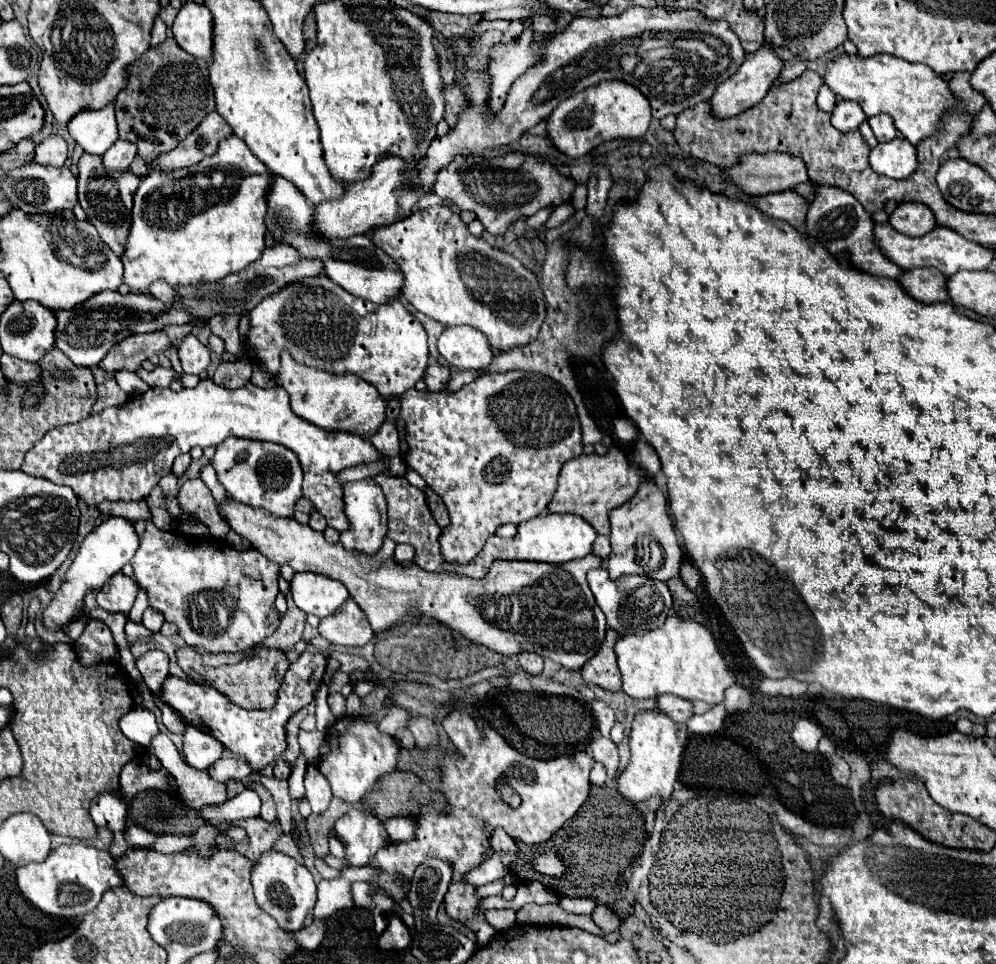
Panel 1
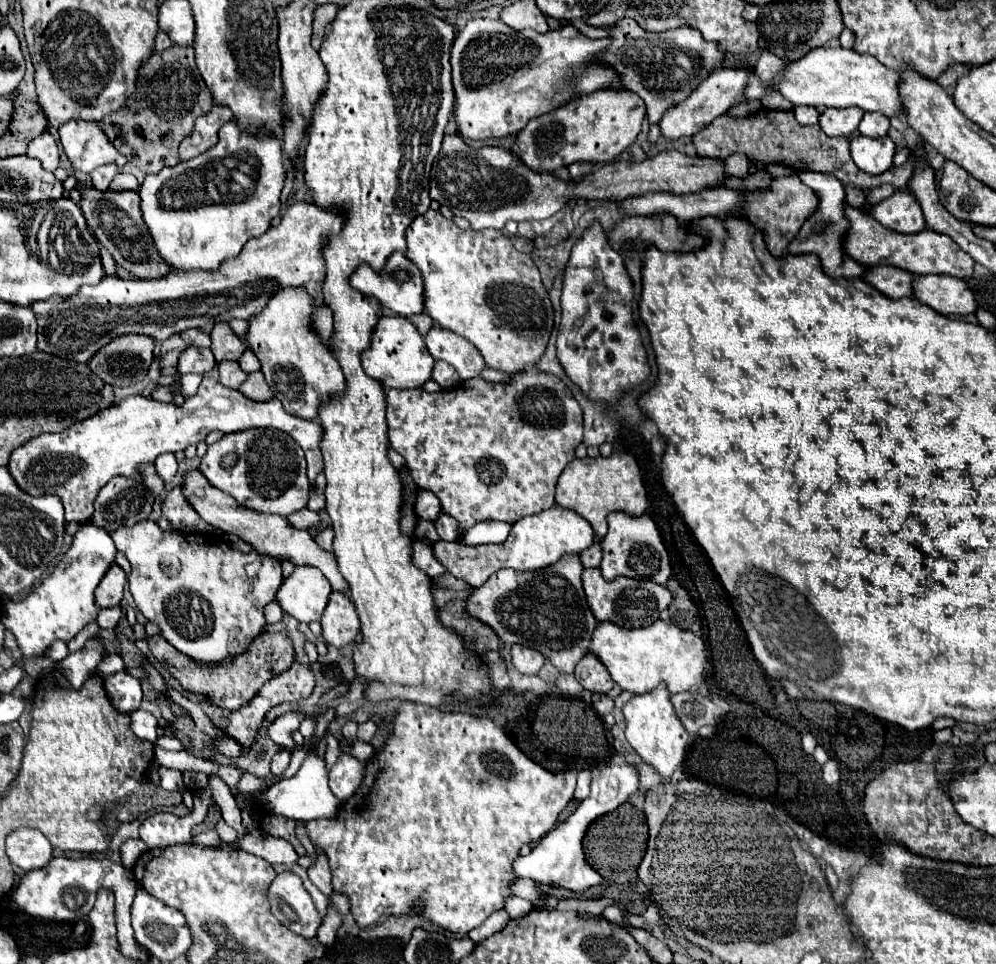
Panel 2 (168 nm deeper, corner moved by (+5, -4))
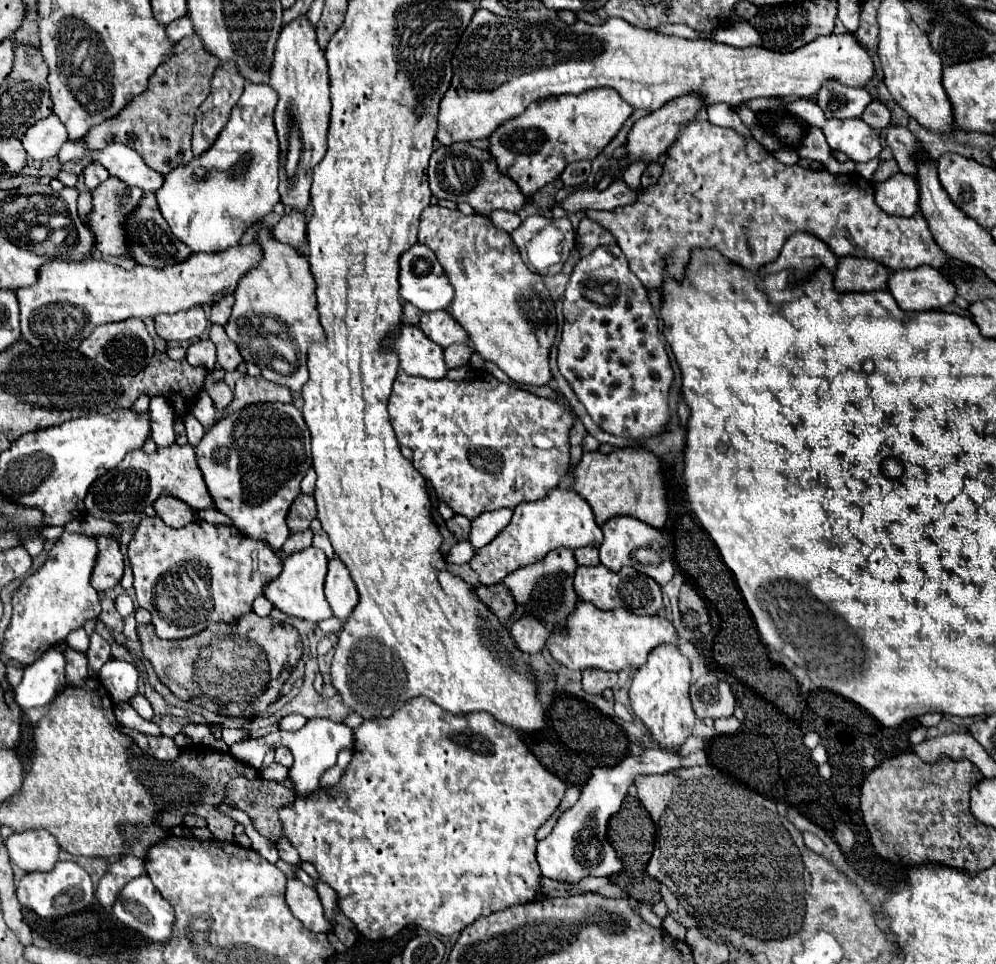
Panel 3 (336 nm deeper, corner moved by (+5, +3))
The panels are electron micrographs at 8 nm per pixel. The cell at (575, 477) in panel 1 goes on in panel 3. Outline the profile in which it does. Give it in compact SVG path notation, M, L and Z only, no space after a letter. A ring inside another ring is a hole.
M624 447L612 451L610 455L602 455L598 451L584 453L580 465L574 469L572 489L588 501L598 525L604 525L608 519L618 515L636 517L658 531L666 525L668 483L662 473L662 461L646 449Z

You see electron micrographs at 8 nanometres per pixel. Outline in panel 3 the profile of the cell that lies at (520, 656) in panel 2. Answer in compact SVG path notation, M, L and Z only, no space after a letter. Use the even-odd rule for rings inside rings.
M524 613L520 615L514 625L510 627L510 633L518 645L518 649L526 655L538 653L544 649L544 643L550 635L550 631L546 629L546 625L542 625L542 621L538 621L538 617Z

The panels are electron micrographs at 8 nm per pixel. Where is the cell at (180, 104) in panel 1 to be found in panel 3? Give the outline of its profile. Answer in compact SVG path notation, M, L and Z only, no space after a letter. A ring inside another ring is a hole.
M198 35L184 37L178 41L178 45L174 45L174 57L156 69L156 73L150 77L148 89L140 97L134 97L134 101L118 117L90 129L90 133L84 137L86 147L90 151L98 151L110 141L130 145L130 149L142 155L148 167L162 175L168 175L174 169L174 163L176 167L190 163L194 159L190 149L194 113L210 91L210 79L218 63L218 57L210 57L206 49L202 49Z

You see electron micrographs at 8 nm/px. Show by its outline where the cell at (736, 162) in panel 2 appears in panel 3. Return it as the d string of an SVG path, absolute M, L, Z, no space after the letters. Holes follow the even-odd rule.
M690 121L690 125L684 127L684 131L680 133L680 137L676 139L676 143L670 147L668 151L668 159L664 163L664 173L662 177L658 179L656 185L650 185L642 191L642 197L638 197L638 201L634 201L634 205L626 205L626 207L618 207L618 209L612 209L610 213L606 211L588 211L586 215L590 215L594 221L602 223L618 241L618 247L622 249L622 253L626 255L628 259L628 265L630 265L630 271L642 281L642 285L648 289L648 291L654 291L654 289L660 289L664 285L666 279L674 279L674 281L684 281L686 277L686 269L688 269L688 263L690 263L690 253L692 249L700 247L700 249L716 249L724 255L724 259L728 259L730 263L742 267L742 269L748 269L748 271L758 271L762 265L774 261L778 257L778 253L782 251L782 245L786 243L786 239L790 235L794 235L796 231L806 231L814 237L818 237L820 241L824 241L830 251L836 255L836 257L844 257L844 255L852 255L852 257L864 257L864 259L872 259L872 261L878 261L882 265L886 265L890 271L894 269L916 269L920 265L930 265L934 269L940 269L948 257L942 253L942 249L938 249L938 245L934 243L932 235L930 235L930 229L928 229L928 223L926 219L918 213L914 217L898 217L898 215L888 215L886 211L882 211L876 203L874 203L874 189L872 185L858 173L846 173L846 175L832 175L828 171L818 171L818 169L802 169L798 165L784 165L780 163L764 145L760 145L754 137L744 137L740 133L736 133L734 129L726 129L726 127L718 127L718 125L712 125L710 121Z

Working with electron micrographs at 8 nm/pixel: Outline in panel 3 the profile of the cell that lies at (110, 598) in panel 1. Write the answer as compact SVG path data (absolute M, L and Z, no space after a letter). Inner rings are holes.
M94 535L94 539L98 545L98 557L96 557L96 565L92 569L90 585L96 591L108 591L122 579L124 557L120 553L120 545L118 545L116 537Z

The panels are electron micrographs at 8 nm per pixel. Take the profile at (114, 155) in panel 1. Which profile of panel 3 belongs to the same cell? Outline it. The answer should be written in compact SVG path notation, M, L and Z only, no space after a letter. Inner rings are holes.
M90 163L90 165L86 165L86 169L84 169L84 185L92 191L92 189L96 189L102 181L106 181L108 179L108 171L102 167L102 165L98 165L98 163Z

